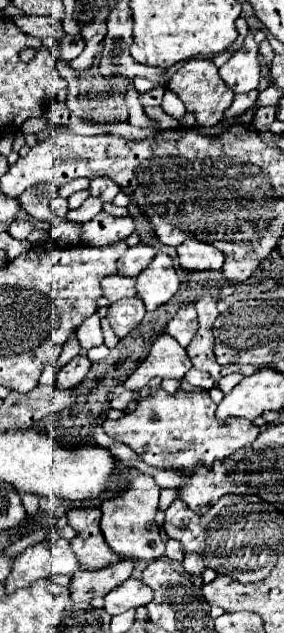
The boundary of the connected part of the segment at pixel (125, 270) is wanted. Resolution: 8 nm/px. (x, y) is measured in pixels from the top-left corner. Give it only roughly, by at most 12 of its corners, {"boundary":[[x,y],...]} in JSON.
{"boundary":[[147,244],[129,248],[119,260],[121,276],[137,278],[157,256]]}

